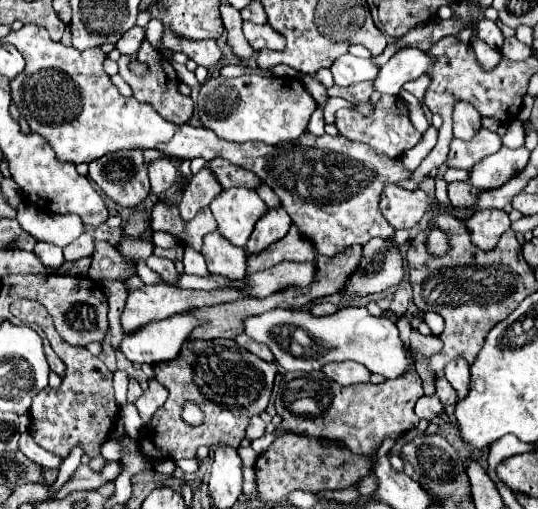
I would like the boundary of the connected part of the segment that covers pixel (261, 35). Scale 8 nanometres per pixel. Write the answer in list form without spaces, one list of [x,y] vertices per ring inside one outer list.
[[[243,22],[243,34],[249,40],[249,44],[253,46],[255,52],[259,50],[283,50],[285,48],[285,38],[277,31],[273,30],[269,24],[253,24],[253,22]]]

